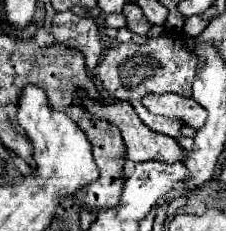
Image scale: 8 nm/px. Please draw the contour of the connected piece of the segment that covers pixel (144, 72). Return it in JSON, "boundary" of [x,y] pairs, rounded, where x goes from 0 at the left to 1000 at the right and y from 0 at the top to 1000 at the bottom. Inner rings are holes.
{"boundary":[[[735,130],[717,156],[655,165],[655,182],[637,182],[637,190],[566,182],[566,190],[522,190],[522,199],[487,208],[434,294],[434,329],[460,364],[460,381],[487,398],[487,416],[575,442],[593,459],[602,494],[619,502],[619,519],[664,563],[788,597],[814,537],[770,511],[664,494],[646,468],[628,468],[619,433],[655,398],[690,398],[690,407],[770,398],[796,416],[850,416],[850,346],[867,329],[867,294],[876,294],[876,251],[858,242],[850,216],[832,216],[805,139]]]}

